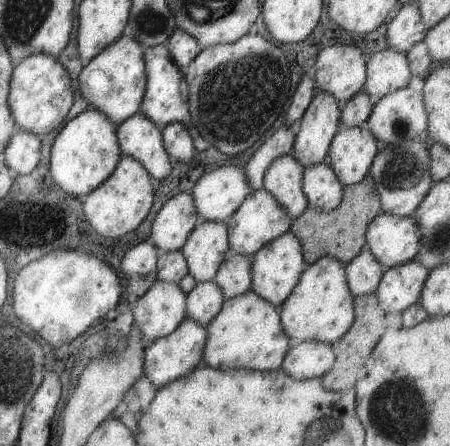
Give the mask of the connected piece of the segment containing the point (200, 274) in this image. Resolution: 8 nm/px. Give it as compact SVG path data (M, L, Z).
M199 220L197 225L189 232L181 251L187 262L188 274L196 283L213 280L218 265L230 252L227 234L226 221Z

